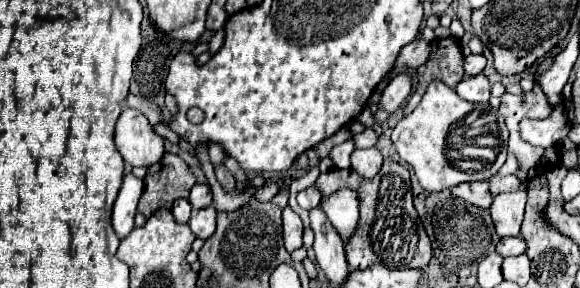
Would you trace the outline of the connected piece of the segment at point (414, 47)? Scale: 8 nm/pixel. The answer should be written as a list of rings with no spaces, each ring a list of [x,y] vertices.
[[[417,36],[411,44],[407,44],[407,46],[401,50],[401,54],[399,54],[399,58],[397,58],[395,68],[401,68],[401,66],[419,68],[421,64],[425,64],[425,62],[427,62],[429,52],[431,52],[431,44],[429,44],[429,40],[425,40],[425,38],[421,38],[421,36]]]

